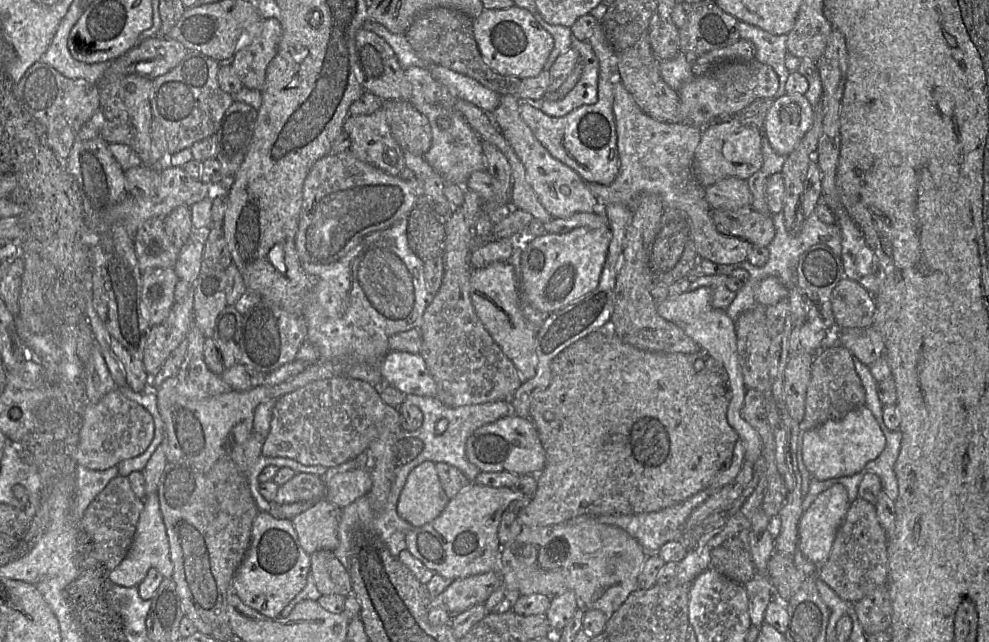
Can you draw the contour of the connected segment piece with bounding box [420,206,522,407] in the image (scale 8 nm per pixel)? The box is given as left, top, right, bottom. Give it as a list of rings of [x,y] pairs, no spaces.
[[[462,206],[454,207],[444,222],[444,277],[439,291],[425,310],[420,327],[420,354],[436,383],[435,397],[448,407],[508,401],[522,382],[515,365],[486,330],[471,301],[473,268],[470,255],[474,231],[466,223]]]

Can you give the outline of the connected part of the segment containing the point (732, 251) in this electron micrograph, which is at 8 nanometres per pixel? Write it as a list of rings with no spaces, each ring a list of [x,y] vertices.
[[[619,79],[615,80],[613,88],[613,113],[619,172],[610,184],[586,183],[597,198],[599,207],[617,203],[633,209],[641,194],[657,194],[662,198],[665,208],[680,209],[688,215],[699,257],[718,264],[735,264],[747,260],[752,244],[743,238],[722,234],[716,229],[710,216],[712,208],[705,199],[705,188],[695,178],[694,153],[703,130],[683,123],[662,122],[645,114]]]

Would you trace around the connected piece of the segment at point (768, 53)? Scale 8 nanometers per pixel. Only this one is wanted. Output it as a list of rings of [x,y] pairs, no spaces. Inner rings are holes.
[[[742,21],[738,22],[738,30],[741,39],[753,44],[755,59],[772,67],[777,74],[779,87],[774,100],[786,94],[785,83],[791,73],[785,66],[787,35],[774,35]]]

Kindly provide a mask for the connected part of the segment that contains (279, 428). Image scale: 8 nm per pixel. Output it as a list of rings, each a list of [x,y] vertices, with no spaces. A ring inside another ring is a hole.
[[[336,376],[310,382],[277,399],[261,455],[289,458],[305,466],[337,467],[364,453],[381,430],[402,431],[398,408],[383,402],[377,387]]]

